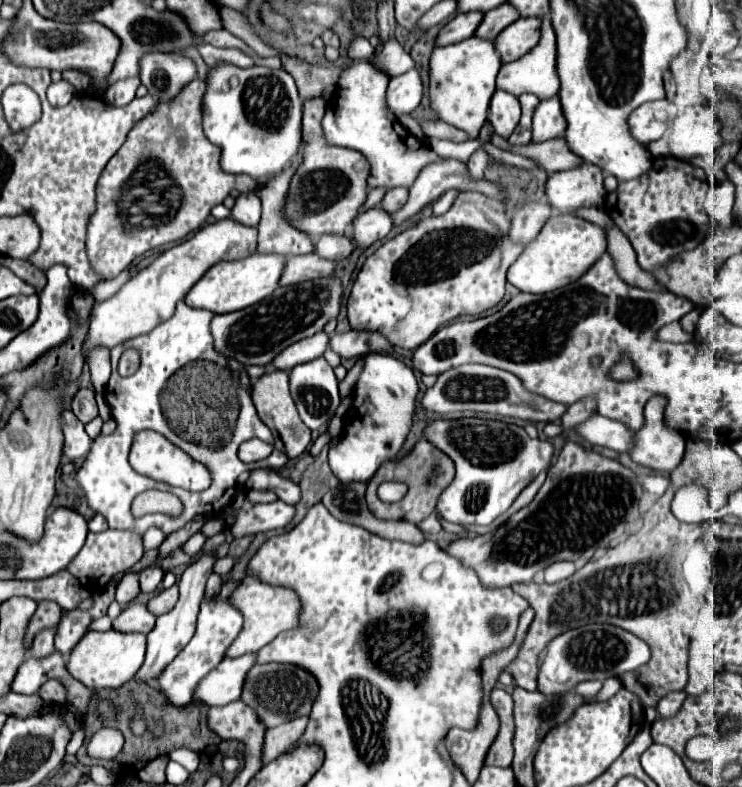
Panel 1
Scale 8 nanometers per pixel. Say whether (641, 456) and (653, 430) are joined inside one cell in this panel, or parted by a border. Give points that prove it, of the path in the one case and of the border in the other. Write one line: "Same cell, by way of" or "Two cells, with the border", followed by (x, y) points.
Same cell, by way of (647, 443)

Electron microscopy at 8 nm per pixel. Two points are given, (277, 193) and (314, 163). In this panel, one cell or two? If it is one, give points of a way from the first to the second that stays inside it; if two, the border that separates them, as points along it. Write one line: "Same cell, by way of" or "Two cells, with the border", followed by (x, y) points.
Two cells, with the border (301, 152), (304, 155), (304, 160), (292, 177), (288, 200), (285, 204), (285, 214), (294, 227), (300, 228), (303, 232), (316, 238)

